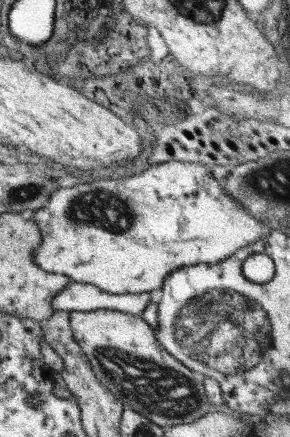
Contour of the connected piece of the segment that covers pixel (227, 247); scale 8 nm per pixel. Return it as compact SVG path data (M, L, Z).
M176 160L151 165L138 177L98 179L54 190L48 201L31 211L41 230L33 262L48 273L89 283L112 295L148 293L160 289L169 273L198 263L218 263L245 245L268 235L274 228L259 222L212 176L210 167Z

